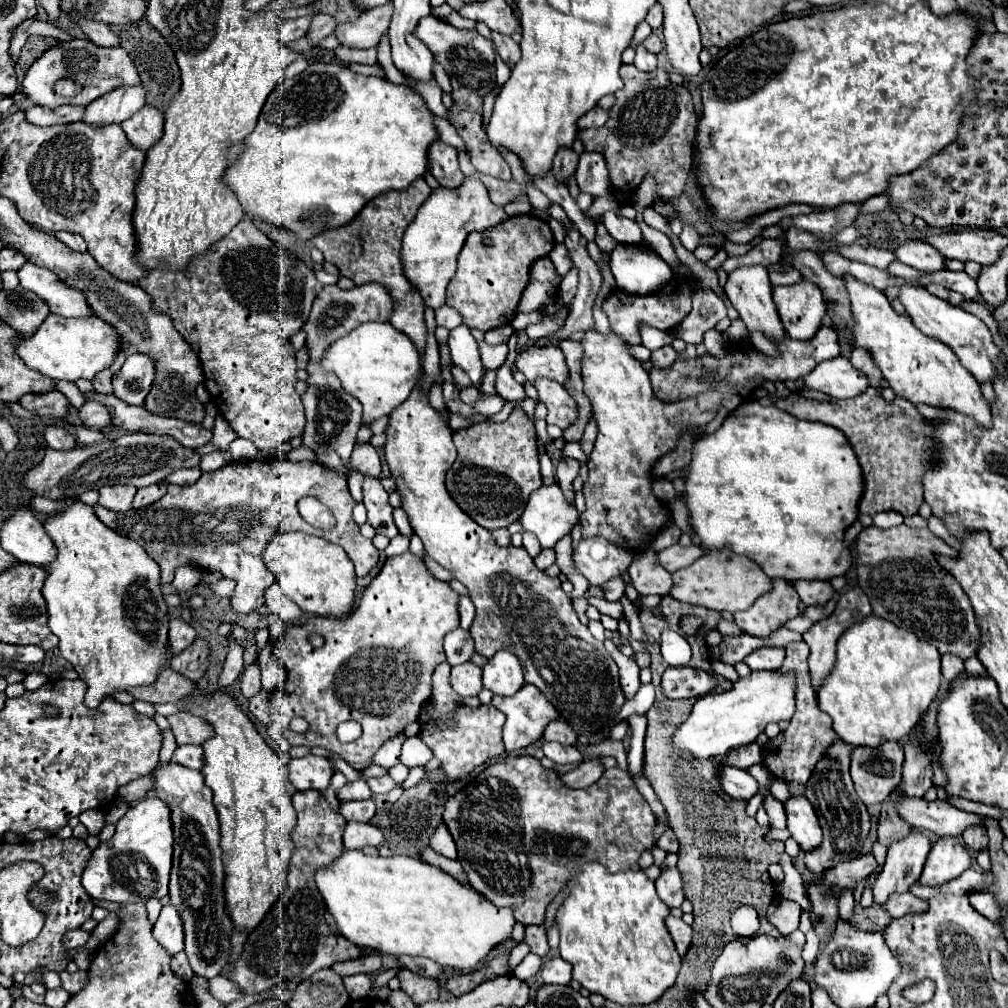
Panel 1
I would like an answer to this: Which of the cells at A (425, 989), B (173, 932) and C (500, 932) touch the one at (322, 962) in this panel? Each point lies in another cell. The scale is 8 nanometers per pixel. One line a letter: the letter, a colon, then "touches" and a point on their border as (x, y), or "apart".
A: apart
B: apart
C: touches (316, 884)

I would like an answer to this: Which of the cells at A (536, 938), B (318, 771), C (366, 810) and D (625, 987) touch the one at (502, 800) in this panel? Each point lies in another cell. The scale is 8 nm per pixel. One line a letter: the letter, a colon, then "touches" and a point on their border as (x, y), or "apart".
A: touches (534, 924)
B: apart
C: apart
D: touches (600, 863)

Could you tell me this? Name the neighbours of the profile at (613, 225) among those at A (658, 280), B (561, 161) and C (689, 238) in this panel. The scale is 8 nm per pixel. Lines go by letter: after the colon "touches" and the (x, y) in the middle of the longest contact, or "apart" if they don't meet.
A: touches (628, 244)
B: apart
C: apart

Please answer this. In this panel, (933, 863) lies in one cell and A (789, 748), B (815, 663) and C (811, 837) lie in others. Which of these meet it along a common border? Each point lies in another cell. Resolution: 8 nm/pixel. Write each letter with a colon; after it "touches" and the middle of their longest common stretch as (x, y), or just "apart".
A: apart
B: apart
C: apart

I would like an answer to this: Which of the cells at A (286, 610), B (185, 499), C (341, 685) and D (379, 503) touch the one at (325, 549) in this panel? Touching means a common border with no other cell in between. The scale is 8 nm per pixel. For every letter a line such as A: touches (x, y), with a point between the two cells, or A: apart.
A: touches (289, 597)
B: touches (342, 547)
C: touches (335, 617)
D: apart

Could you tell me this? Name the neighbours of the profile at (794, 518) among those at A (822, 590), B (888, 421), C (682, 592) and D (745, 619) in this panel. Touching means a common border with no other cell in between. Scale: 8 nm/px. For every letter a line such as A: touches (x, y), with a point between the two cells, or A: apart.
A: touches (811, 579)
B: touches (844, 437)
C: touches (746, 557)
D: touches (783, 579)

